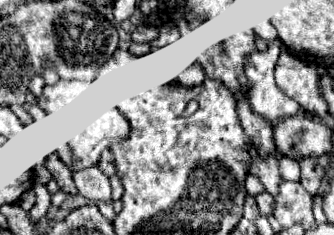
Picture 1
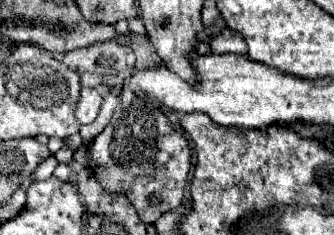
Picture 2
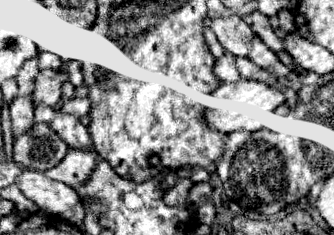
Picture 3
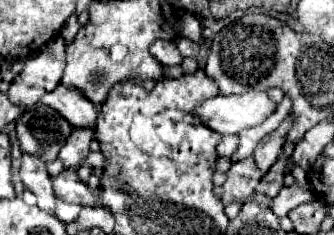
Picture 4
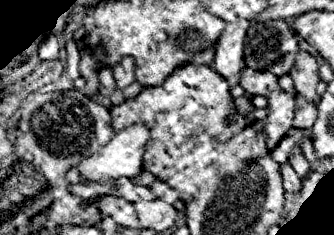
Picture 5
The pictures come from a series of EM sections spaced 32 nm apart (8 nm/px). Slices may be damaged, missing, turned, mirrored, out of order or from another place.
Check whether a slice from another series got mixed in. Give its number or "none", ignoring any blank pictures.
2

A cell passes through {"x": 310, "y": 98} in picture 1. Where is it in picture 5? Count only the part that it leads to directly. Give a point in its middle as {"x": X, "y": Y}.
{"x": 225, "y": 0}

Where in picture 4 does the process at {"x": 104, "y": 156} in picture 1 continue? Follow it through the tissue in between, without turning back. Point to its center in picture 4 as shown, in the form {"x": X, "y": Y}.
{"x": 227, "y": 147}

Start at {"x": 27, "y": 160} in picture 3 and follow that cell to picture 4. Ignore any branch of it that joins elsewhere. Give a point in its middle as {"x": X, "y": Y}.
{"x": 40, "y": 132}

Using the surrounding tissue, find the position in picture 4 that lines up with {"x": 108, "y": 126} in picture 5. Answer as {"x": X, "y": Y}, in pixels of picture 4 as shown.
{"x": 215, "y": 84}

